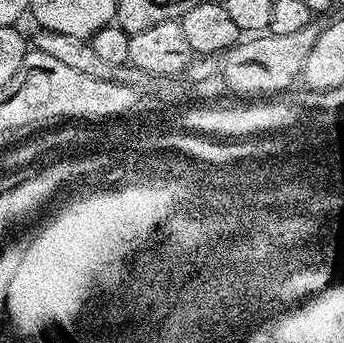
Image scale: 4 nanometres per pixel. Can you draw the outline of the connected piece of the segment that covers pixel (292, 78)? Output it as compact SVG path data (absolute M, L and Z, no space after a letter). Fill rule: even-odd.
M310 22L307 26L303 26L303 30L297 30L295 34L283 36L257 34L244 42L234 44L220 57L221 64L219 60L222 90L230 92L233 96L276 97L276 92L291 87L295 82L298 83L301 70L307 62L307 54L311 54L311 46L315 46L321 29L320 23Z

